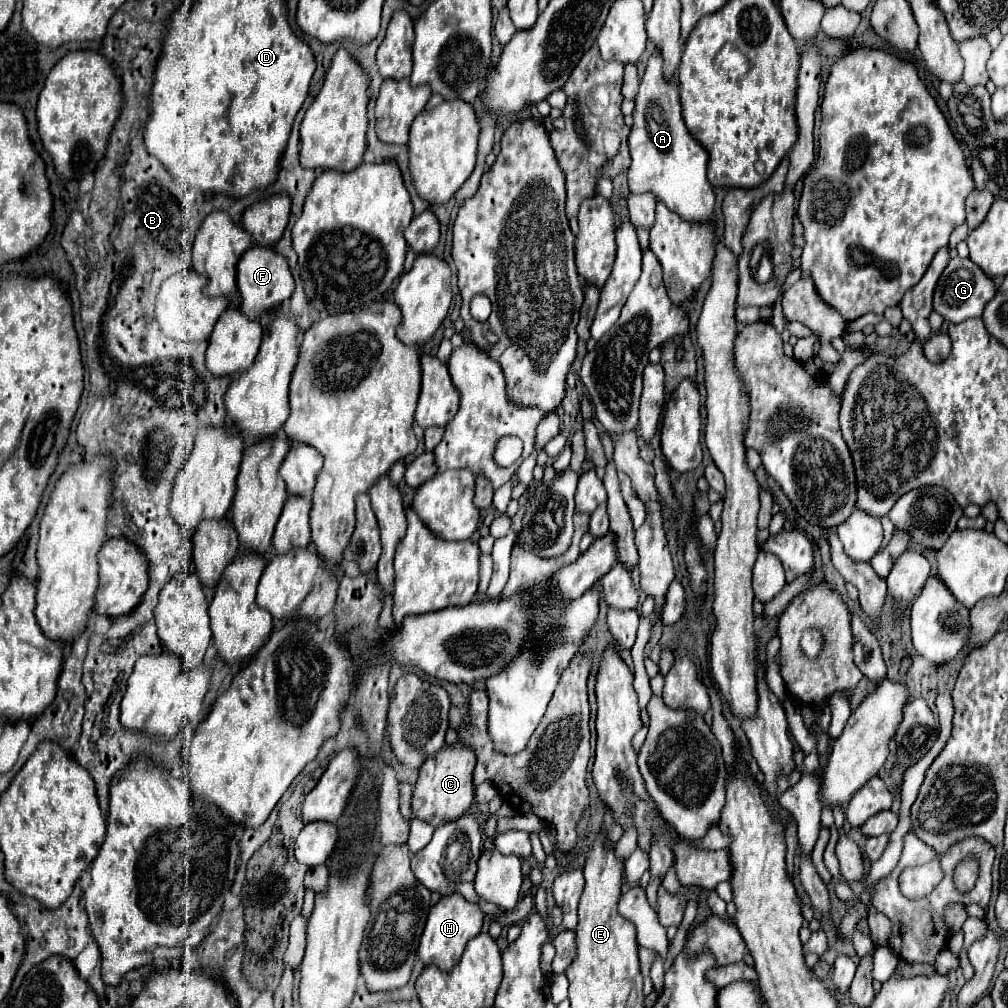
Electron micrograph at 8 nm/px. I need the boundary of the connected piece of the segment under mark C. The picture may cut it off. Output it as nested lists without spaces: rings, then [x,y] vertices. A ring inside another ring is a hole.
[[[453,745],[453,747],[443,747],[439,753],[429,757],[421,769],[419,769],[419,779],[413,789],[413,799],[411,799],[411,809],[415,819],[423,819],[431,823],[433,827],[455,821],[463,813],[469,811],[473,803],[473,767],[475,767],[475,753],[473,749]]]

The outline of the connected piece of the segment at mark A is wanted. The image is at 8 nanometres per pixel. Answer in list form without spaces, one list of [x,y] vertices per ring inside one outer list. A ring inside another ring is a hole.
[[[653,53],[635,97],[633,127],[629,133],[629,191],[653,193],[657,201],[665,203],[685,221],[715,223],[715,193],[707,181],[707,153],[689,135],[681,117],[679,89],[663,79],[661,63],[661,55]]]

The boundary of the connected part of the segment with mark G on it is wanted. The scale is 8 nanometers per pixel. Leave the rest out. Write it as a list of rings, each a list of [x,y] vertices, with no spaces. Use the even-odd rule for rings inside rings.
[[[953,257],[937,281],[937,287],[933,293],[933,309],[941,313],[947,321],[961,323],[971,317],[981,317],[987,301],[991,301],[993,295],[995,295],[995,285],[991,277],[987,277],[971,259]]]

